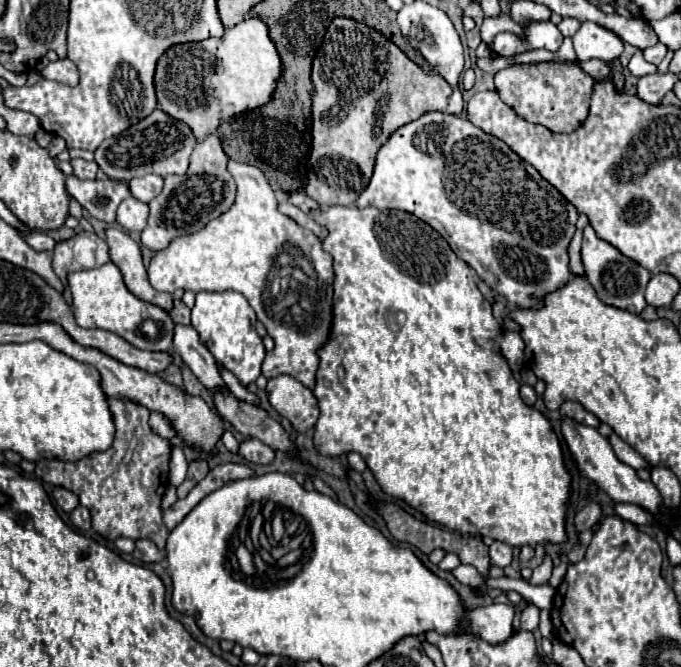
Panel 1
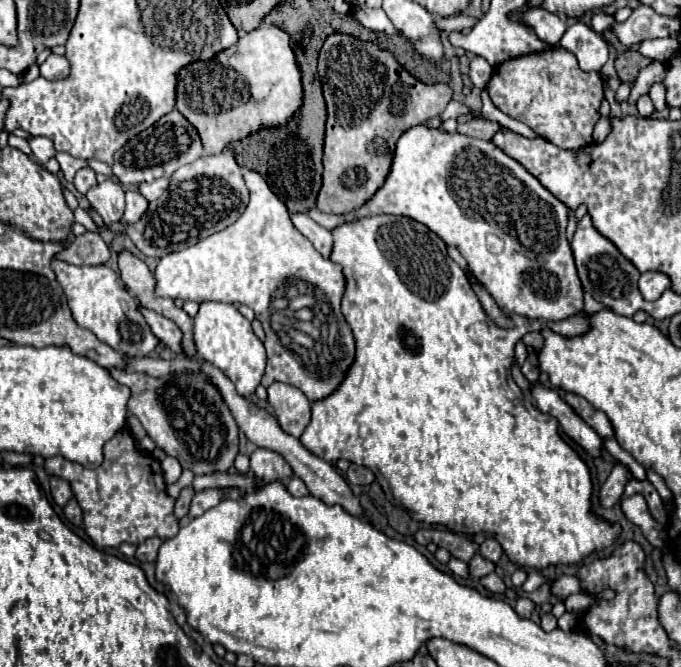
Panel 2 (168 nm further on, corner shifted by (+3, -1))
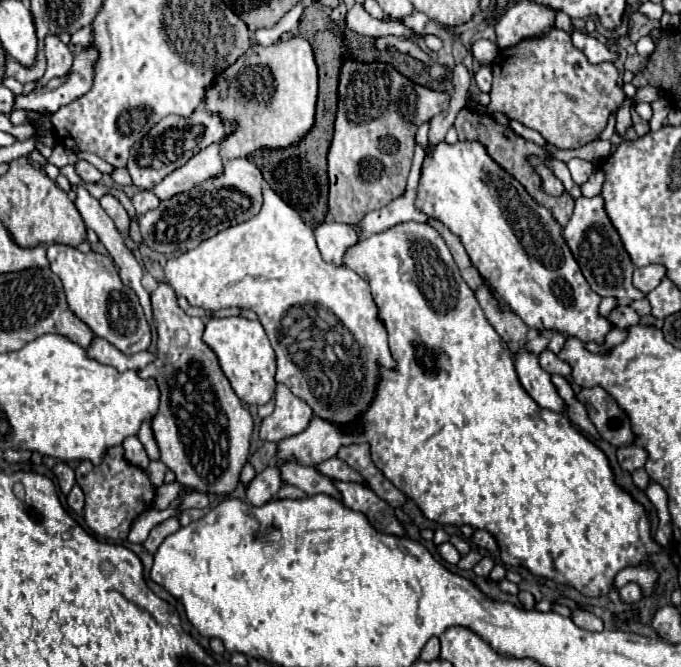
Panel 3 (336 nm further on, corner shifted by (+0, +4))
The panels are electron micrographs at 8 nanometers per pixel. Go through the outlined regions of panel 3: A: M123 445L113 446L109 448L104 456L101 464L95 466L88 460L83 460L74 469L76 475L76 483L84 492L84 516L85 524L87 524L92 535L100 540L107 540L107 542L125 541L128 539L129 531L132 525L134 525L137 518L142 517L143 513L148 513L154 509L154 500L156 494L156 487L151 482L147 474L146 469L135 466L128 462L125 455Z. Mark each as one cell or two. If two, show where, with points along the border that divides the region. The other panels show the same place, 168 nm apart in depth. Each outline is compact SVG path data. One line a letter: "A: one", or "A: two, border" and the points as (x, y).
A: one

